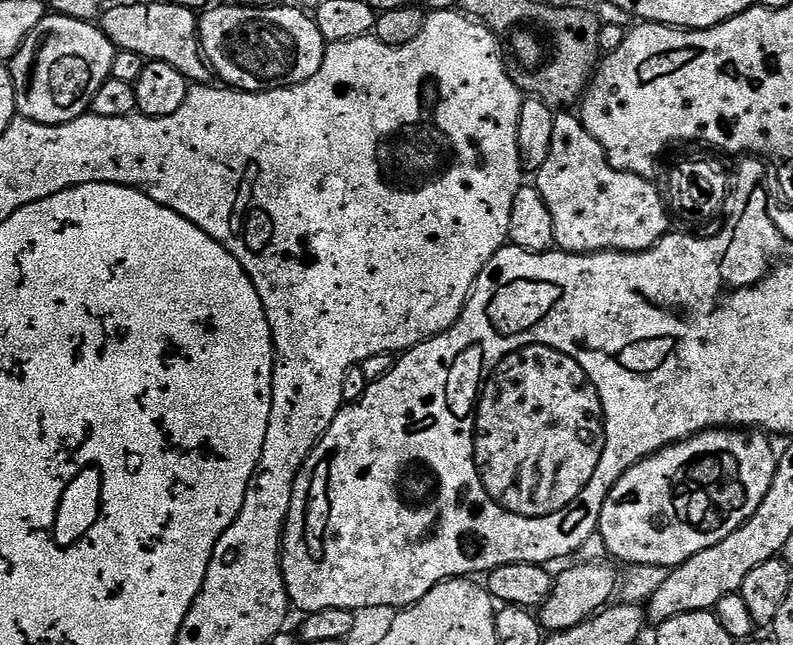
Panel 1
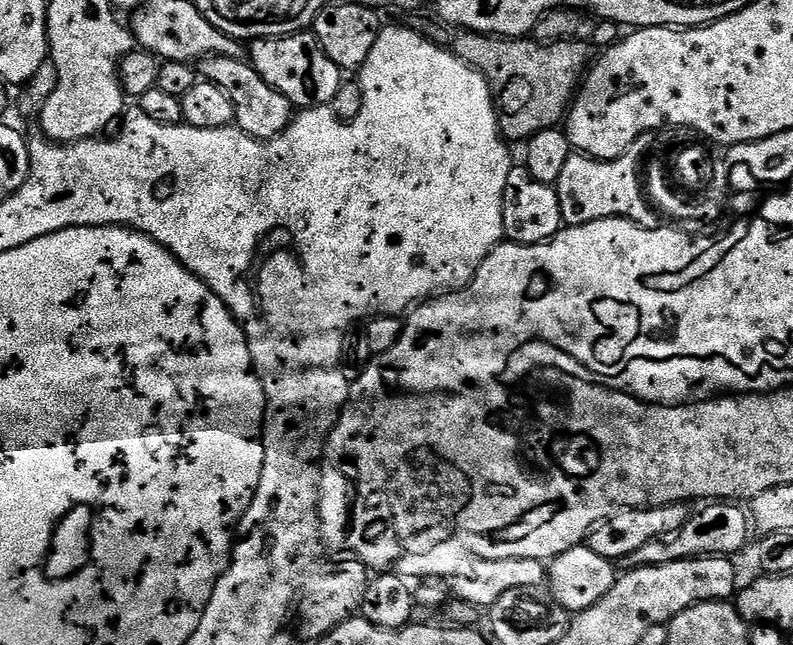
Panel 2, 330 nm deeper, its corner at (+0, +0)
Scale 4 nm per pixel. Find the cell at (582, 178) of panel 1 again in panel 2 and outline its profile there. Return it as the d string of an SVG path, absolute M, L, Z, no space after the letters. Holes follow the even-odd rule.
M639 139L630 145L627 152L613 160L595 160L592 156L583 154L566 158L566 166L562 174L558 174L554 185L564 224L585 224L614 216L635 220L644 228L657 227L656 212L648 205L649 197L642 183L642 157L645 152L645 141Z

